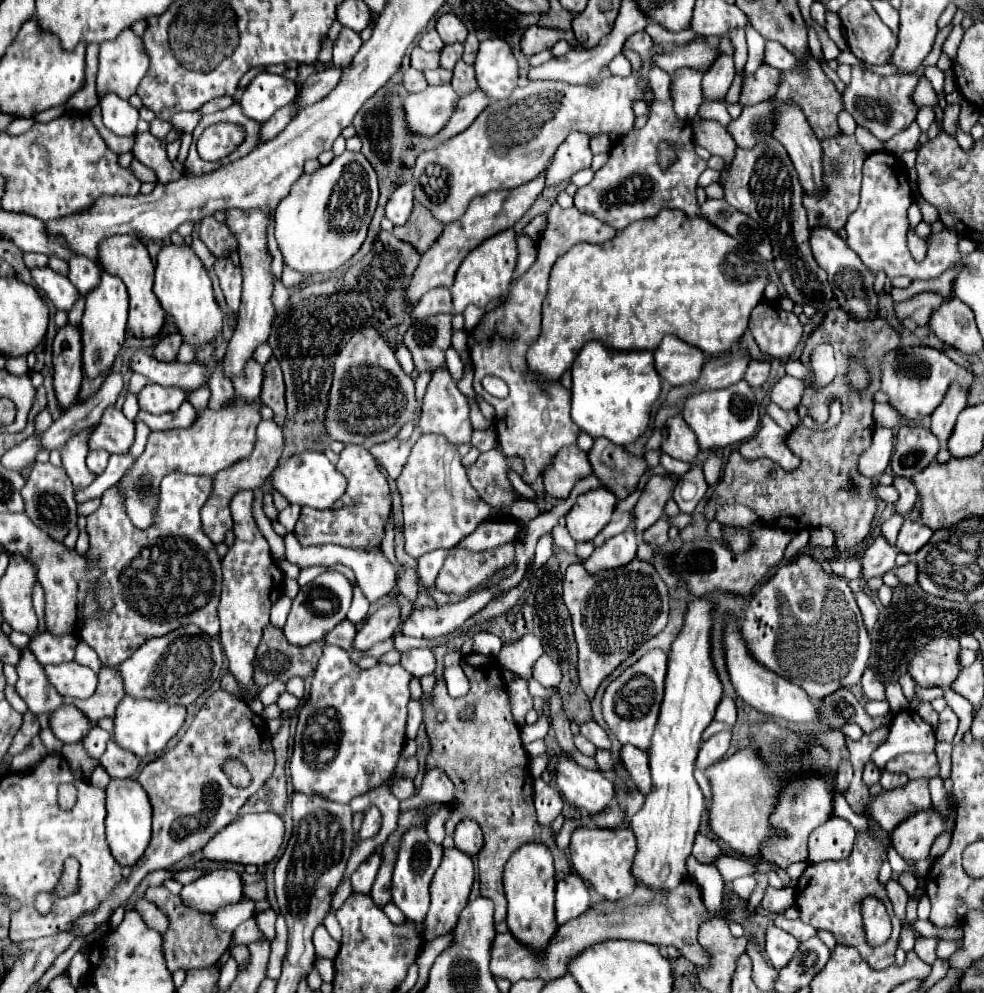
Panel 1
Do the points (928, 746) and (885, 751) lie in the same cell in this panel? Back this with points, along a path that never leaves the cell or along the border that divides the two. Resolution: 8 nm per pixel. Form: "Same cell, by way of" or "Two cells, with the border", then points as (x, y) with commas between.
Same cell, by way of (907, 745)

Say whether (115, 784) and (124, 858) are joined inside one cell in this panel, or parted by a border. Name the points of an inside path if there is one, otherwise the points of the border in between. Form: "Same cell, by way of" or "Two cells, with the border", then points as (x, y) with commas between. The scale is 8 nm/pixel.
Same cell, by way of (120, 858)

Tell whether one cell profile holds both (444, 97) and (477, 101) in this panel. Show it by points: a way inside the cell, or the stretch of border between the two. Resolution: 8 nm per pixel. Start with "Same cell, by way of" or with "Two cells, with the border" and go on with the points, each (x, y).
Two cells, with the border (434, 137), (440, 133), (444, 126), (447, 126), (450, 118), (454, 115), (459, 97)

